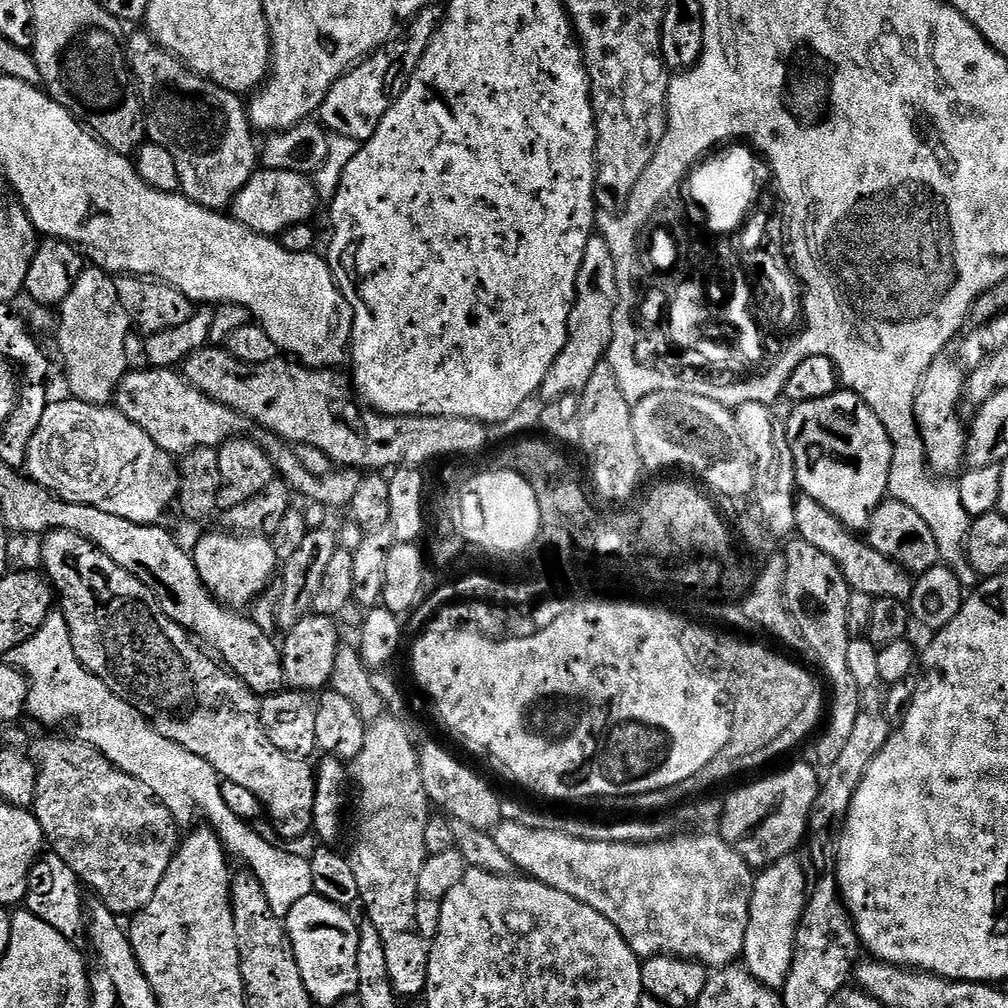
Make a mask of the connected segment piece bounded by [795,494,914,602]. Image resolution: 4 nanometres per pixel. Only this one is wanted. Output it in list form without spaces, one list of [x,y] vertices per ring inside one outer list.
[[[803,494],[797,495],[795,531],[799,539],[810,542],[814,550],[822,550],[826,558],[834,558],[851,591],[868,594],[874,600],[894,598],[905,602],[911,601],[913,573],[907,572],[897,560],[886,558],[886,554],[878,554],[878,550],[874,550],[874,546],[870,546],[867,539],[860,537],[859,540],[856,537],[859,535],[843,524],[834,513],[826,510],[822,502]]]

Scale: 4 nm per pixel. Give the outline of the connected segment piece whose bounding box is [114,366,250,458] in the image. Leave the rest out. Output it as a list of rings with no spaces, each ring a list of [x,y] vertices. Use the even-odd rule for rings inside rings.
[[[144,366],[141,372],[129,371],[114,397],[114,406],[173,458],[182,458],[196,448],[219,449],[227,440],[249,435],[250,422],[245,416],[198,390],[179,371],[167,368]]]

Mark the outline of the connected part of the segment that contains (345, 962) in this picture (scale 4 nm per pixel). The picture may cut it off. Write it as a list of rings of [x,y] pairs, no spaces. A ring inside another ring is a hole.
[[[313,894],[302,898],[302,902],[294,902],[294,906],[286,917],[286,929],[289,940],[293,944],[298,966],[304,976],[305,988],[317,1005],[336,1004],[343,996],[355,997],[358,982],[358,944],[359,930],[357,917],[352,917],[351,911],[342,905],[336,905],[326,898]]]

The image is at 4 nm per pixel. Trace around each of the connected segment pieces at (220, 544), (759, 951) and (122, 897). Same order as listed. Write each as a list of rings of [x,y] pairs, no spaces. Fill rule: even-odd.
[[[227,531],[208,532],[192,552],[192,561],[196,564],[202,582],[220,603],[237,610],[254,605],[260,596],[269,590],[268,583],[272,575],[277,575],[278,561],[271,539],[267,536],[251,534],[229,534]]]
[[[793,854],[778,858],[769,868],[755,877],[750,902],[750,922],[746,926],[743,967],[767,988],[783,989],[790,964],[794,958],[794,942],[798,934],[804,904],[808,901],[808,883],[804,873],[805,861]]]
[[[48,736],[45,740],[34,741],[30,747],[32,759],[38,762],[34,811],[44,831],[47,847],[54,855],[74,870],[85,889],[91,892],[92,888],[99,903],[115,912],[117,917],[128,918],[142,911],[146,902],[154,898],[154,890],[158,890],[170,862],[176,857],[182,832],[168,807],[139,780],[112,767],[111,762],[91,744],[75,739],[55,740]]]

